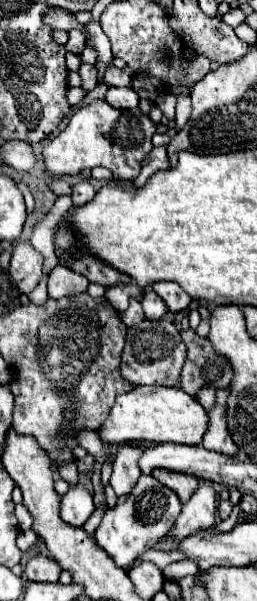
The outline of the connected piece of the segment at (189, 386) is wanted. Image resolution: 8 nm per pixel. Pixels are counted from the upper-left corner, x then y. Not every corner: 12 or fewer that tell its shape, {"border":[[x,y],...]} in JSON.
{"border":[[181,331],[187,359],[181,389],[197,395],[203,385],[227,387],[233,367],[207,337]]}

